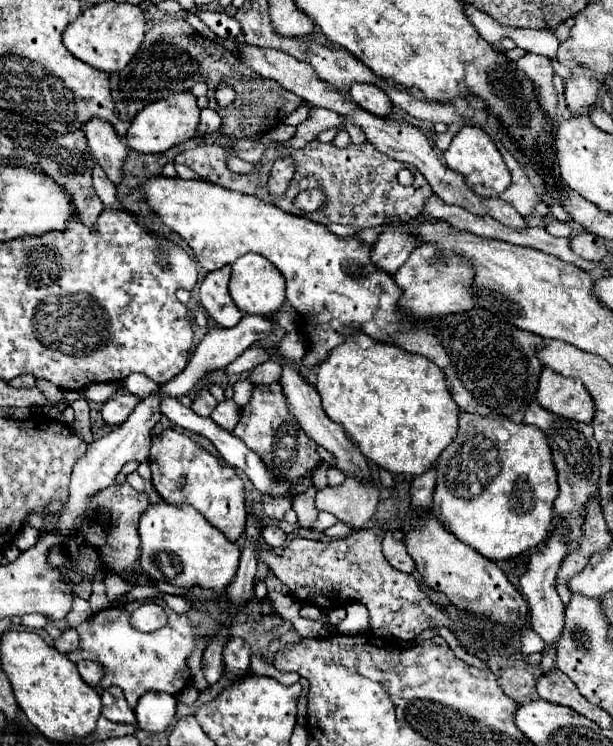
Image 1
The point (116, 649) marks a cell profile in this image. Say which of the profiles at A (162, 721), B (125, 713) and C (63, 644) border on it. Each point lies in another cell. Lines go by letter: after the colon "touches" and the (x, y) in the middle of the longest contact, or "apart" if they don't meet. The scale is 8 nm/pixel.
A: touches (153, 691)
B: touches (123, 694)
C: touches (78, 641)

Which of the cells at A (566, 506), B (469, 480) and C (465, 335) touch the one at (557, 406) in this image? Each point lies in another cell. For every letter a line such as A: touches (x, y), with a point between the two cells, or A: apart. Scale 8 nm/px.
A: touches (559, 415)
B: apart
C: touches (537, 383)

